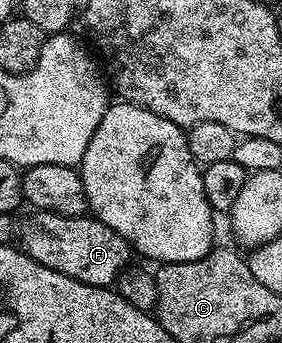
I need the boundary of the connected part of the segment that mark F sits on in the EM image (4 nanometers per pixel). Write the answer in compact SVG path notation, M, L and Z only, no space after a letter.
M39 210L31 214L33 216L19 229L19 247L30 258L34 258L34 262L50 266L50 270L58 270L90 286L106 288L121 279L122 273L129 267L128 259L133 259L134 253L130 245L117 232L110 230L110 226L91 214L63 216Z

